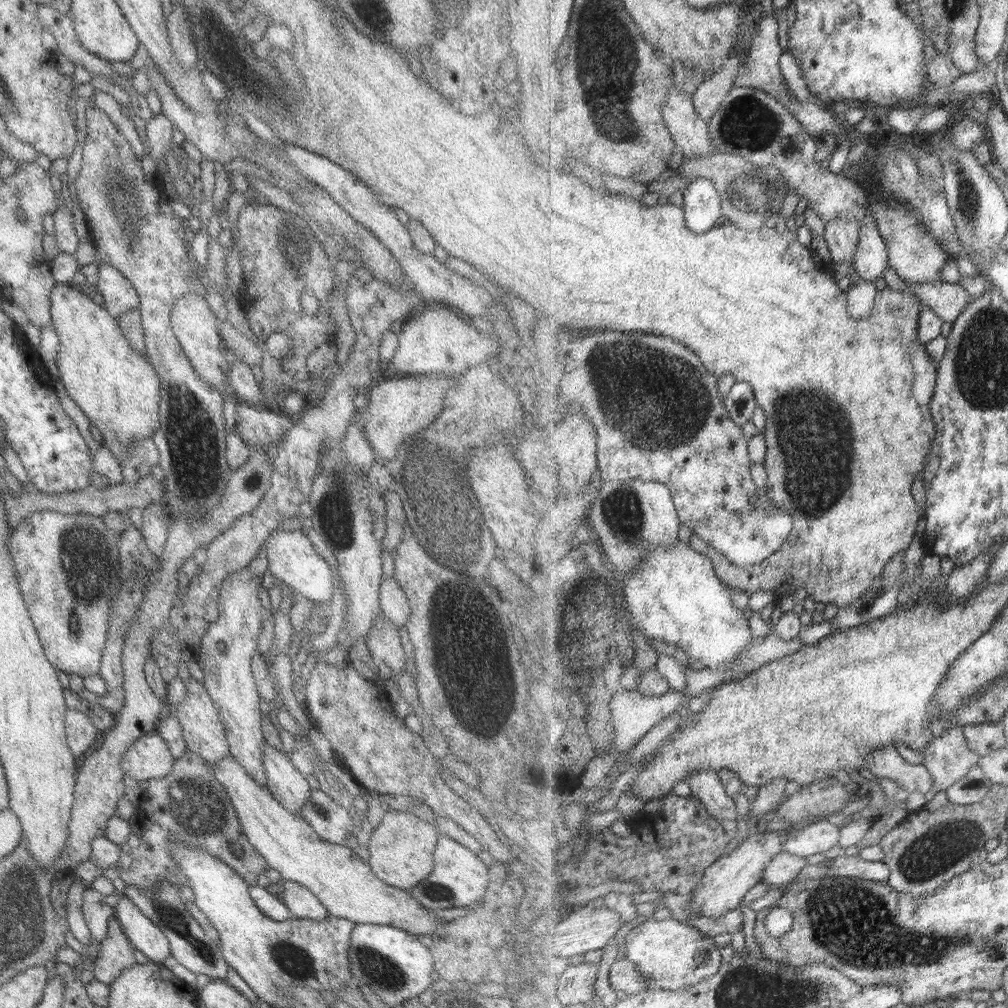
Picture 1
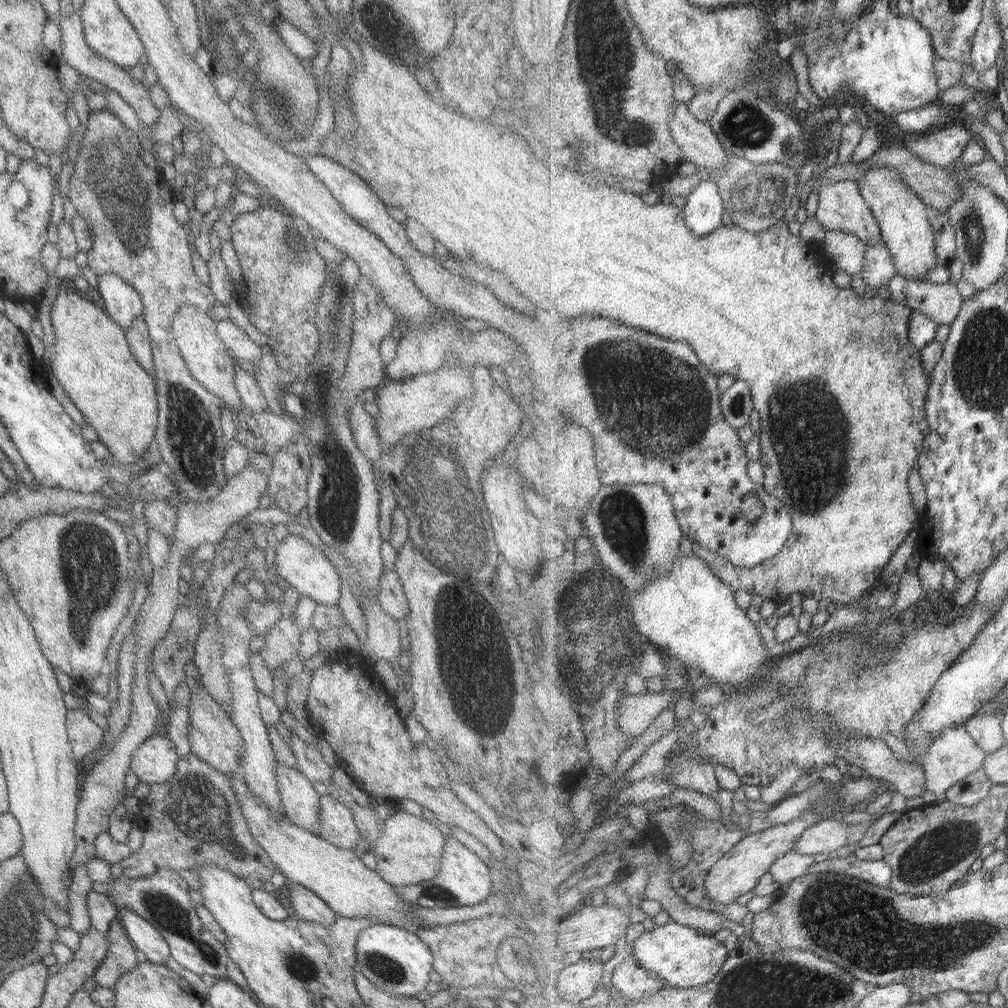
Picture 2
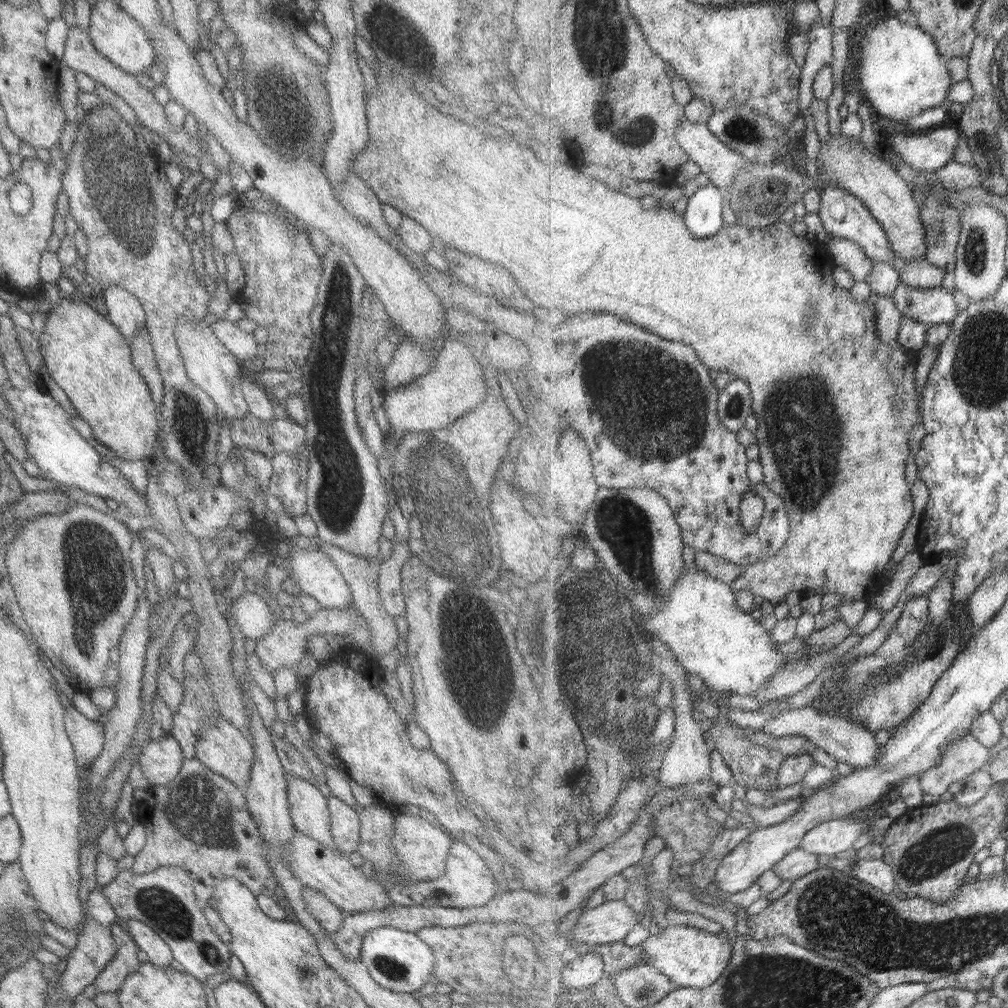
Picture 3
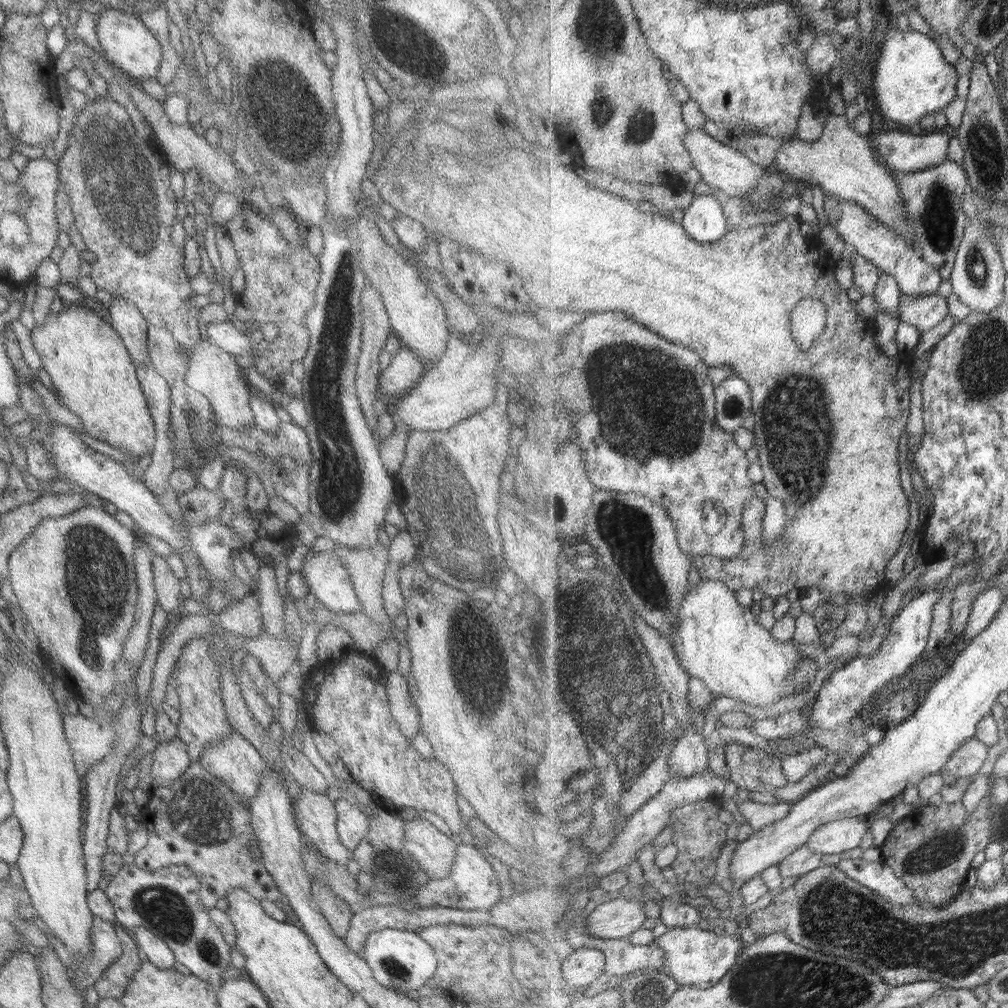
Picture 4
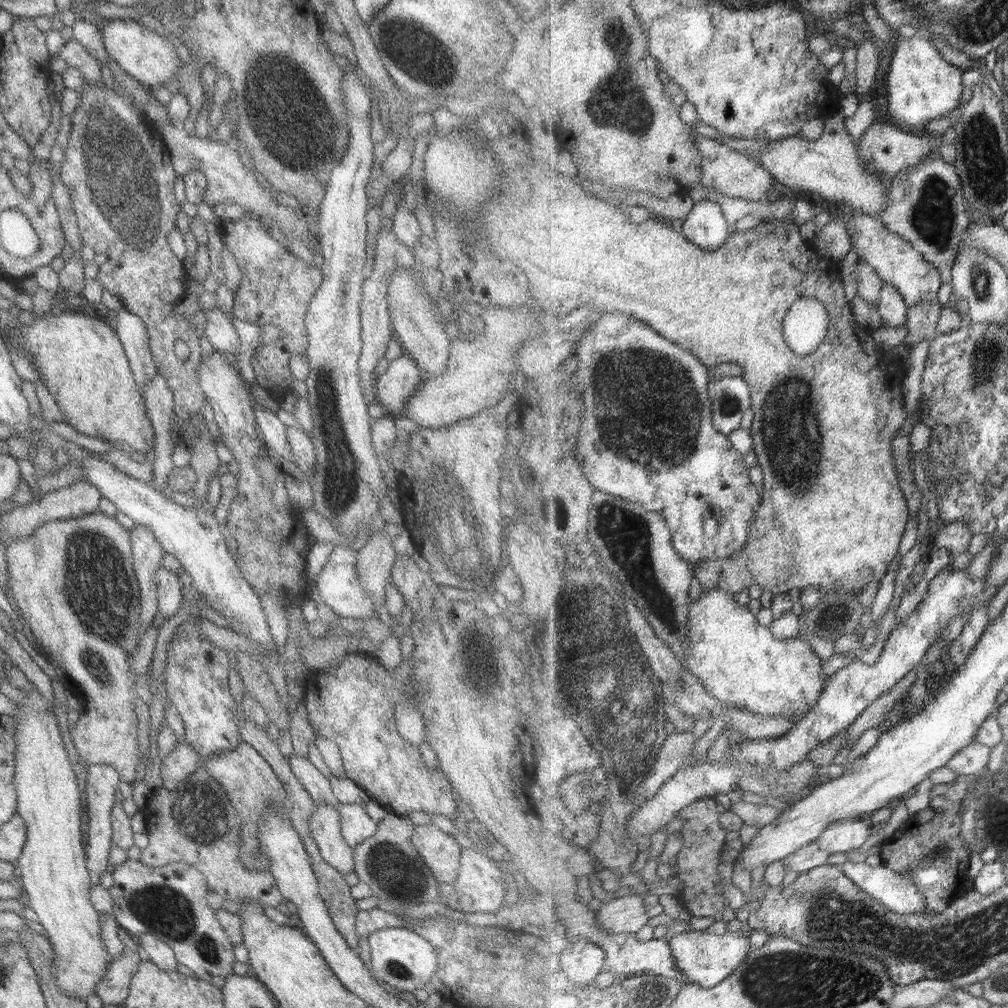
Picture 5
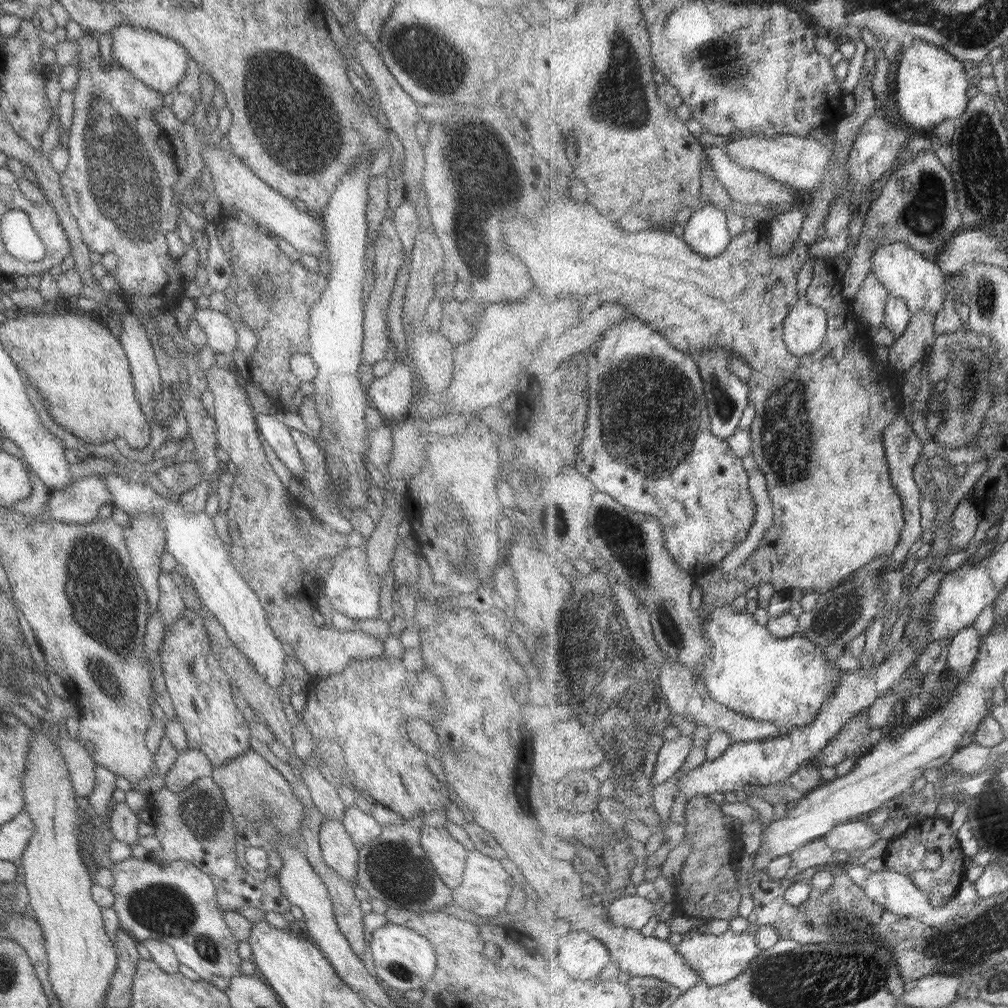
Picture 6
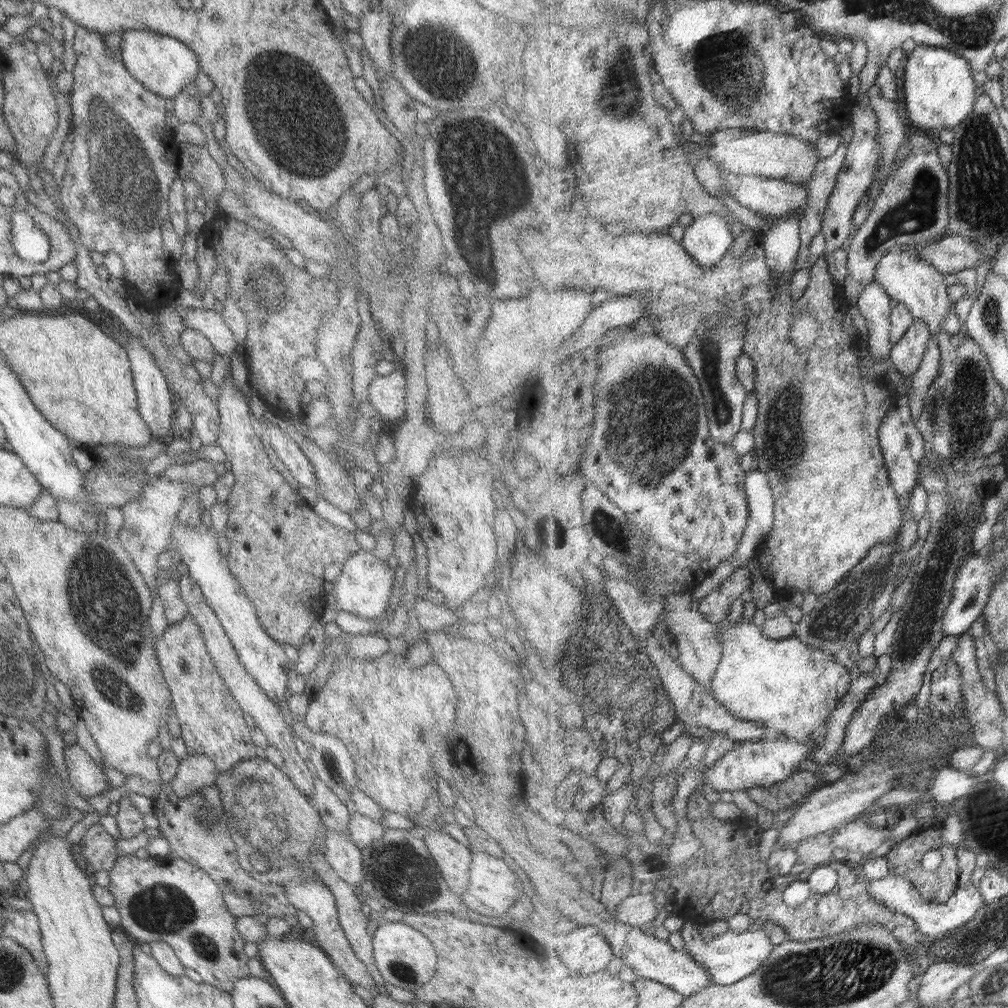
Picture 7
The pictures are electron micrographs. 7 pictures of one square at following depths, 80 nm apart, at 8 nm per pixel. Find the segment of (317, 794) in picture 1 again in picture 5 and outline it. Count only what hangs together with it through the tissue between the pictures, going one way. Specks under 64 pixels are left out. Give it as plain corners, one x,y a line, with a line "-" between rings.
338,803
336,811
340,820
340,833
347,846
353,848
376,833
377,823
365,813
361,804

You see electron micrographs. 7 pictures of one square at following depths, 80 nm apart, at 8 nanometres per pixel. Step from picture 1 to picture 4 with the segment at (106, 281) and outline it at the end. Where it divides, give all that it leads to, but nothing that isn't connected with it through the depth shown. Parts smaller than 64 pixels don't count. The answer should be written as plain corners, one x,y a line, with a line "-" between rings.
117,297
110,298
109,314
111,328
117,333
128,350
133,366
140,366
146,356
146,322
142,314
130,302

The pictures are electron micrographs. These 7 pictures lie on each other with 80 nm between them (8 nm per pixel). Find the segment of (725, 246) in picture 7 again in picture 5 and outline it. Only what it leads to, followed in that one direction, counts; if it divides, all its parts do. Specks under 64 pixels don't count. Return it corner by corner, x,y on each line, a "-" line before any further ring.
708,199
692,207
682,224
682,233
701,249
717,251
727,242
731,228
719,203

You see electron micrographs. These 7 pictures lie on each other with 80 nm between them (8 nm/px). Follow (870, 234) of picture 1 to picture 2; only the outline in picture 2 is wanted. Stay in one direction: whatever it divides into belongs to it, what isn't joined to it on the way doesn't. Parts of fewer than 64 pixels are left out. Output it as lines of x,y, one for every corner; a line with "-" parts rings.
885,242
867,244
863,264
864,271
861,276
875,289
889,286
894,276
898,275
897,267

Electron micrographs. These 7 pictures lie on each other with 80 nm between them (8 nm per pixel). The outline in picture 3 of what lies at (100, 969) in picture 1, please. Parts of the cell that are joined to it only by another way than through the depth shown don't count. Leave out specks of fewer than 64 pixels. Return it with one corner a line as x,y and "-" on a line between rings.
119,922
108,926
111,938
115,941
116,953
103,967
93,982
95,992
117,993
123,979
135,972
140,965
136,952
138,948

